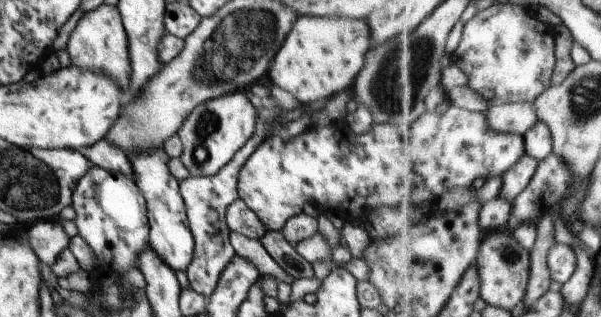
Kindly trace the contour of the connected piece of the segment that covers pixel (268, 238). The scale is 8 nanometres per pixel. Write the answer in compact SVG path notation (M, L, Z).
M266 231L259 240L268 254L278 263L278 266L291 276L293 280L299 278L312 279L313 268L311 263L304 260L283 236L281 231Z

